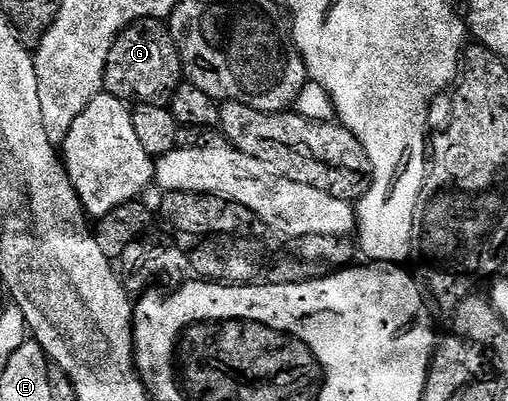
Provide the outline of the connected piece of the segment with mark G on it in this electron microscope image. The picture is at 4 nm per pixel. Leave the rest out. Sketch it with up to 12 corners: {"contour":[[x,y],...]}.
{"contour":[[166,22],[116,37],[106,94],[131,105],[170,100],[184,79]]}

